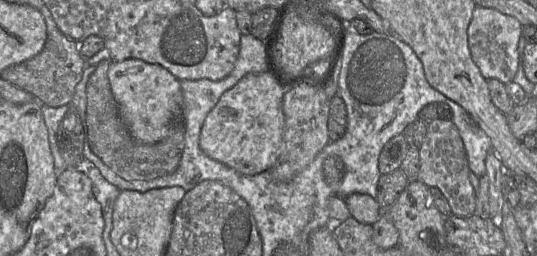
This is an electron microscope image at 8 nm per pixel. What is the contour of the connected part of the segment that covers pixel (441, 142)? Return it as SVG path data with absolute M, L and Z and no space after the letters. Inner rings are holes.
M435 119L427 126L427 133L419 148L419 180L434 187L447 199L452 214L469 217L475 213L476 191L469 181L470 169L462 138L451 119Z

